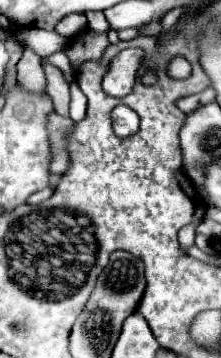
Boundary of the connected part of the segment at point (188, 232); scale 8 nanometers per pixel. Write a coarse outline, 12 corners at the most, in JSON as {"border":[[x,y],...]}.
{"border":[[195,224],[181,228],[179,246],[185,254],[195,240]]}

